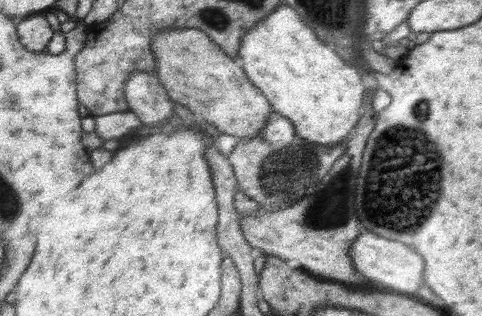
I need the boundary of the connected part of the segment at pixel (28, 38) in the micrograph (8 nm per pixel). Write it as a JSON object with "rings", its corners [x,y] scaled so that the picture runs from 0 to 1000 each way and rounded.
{"rings":[[[64,51],[64,57],[52,57],[33,82],[33,104],[41,136],[56,158],[83,168],[93,161],[116,101],[110,98],[93,54]]]}

